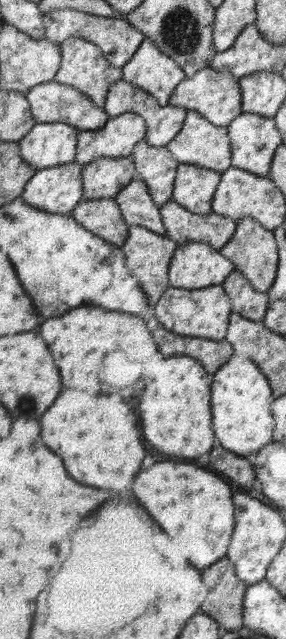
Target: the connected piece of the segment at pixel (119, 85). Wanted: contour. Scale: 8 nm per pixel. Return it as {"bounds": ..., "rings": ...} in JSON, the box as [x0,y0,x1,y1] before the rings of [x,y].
{"bounds":[104,78,187,147],"rings":[[[124,78],[112,84],[113,90],[109,90],[109,95],[104,106],[110,117],[116,117],[117,115],[128,112],[141,115],[147,125],[144,141],[149,143],[149,146],[160,147],[172,140],[181,128],[187,110],[180,106],[171,106],[169,104],[161,106],[156,101],[156,98],[149,95],[147,91],[143,91],[140,87],[126,82]]]}

